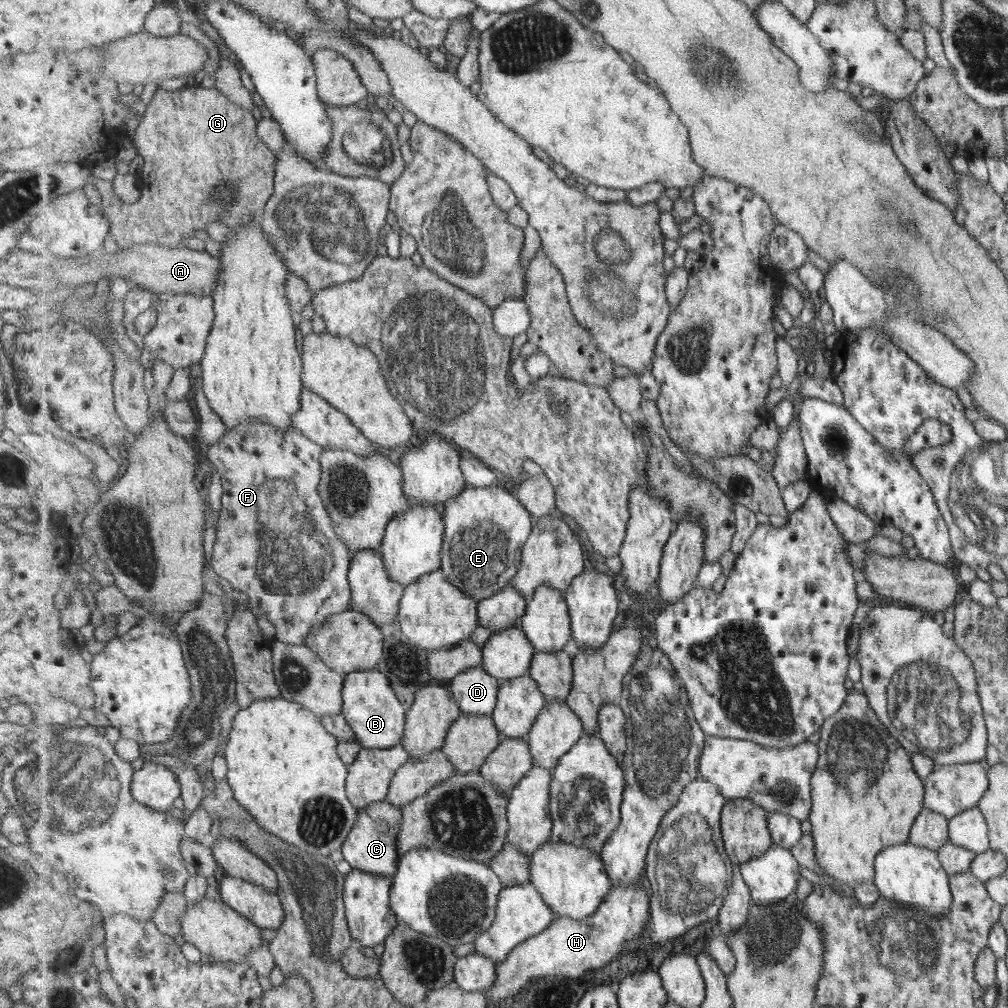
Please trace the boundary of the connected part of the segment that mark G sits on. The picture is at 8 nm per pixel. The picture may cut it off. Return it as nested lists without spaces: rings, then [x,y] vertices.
[[[197,85],[178,91],[154,88],[133,141],[144,162],[137,174],[141,200],[125,204],[115,193],[113,180],[97,179],[95,184],[101,195],[103,217],[109,220],[110,235],[120,249],[144,243],[184,247],[182,239],[194,237],[195,230],[204,230],[209,222],[224,223],[228,228],[243,227],[259,217],[274,194],[278,155],[259,139],[251,110],[235,104],[221,89]]]

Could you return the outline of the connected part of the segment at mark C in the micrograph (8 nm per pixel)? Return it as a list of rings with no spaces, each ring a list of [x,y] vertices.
[[[387,799],[373,802],[365,809],[361,809],[358,820],[342,847],[342,854],[353,869],[363,872],[393,877],[398,872],[400,855],[398,837],[402,830],[404,815],[401,808],[390,804]]]

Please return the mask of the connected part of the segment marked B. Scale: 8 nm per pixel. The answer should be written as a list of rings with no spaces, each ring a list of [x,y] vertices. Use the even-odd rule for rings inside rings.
[[[373,674],[367,678],[359,678],[355,684],[343,686],[343,710],[347,722],[353,727],[357,740],[363,748],[388,749],[399,744],[406,731],[406,711],[401,700],[395,696],[391,682],[387,676]]]

